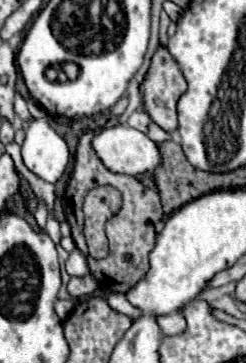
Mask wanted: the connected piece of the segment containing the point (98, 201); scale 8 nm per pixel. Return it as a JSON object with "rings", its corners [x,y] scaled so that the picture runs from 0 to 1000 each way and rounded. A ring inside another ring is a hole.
{"rings":[[[402,512],[378,518],[346,545],[346,656],[362,672],[362,700],[378,711],[427,711],[435,705],[435,650],[427,650],[427,612],[451,601],[451,590],[476,579],[476,529],[451,512]]]}

